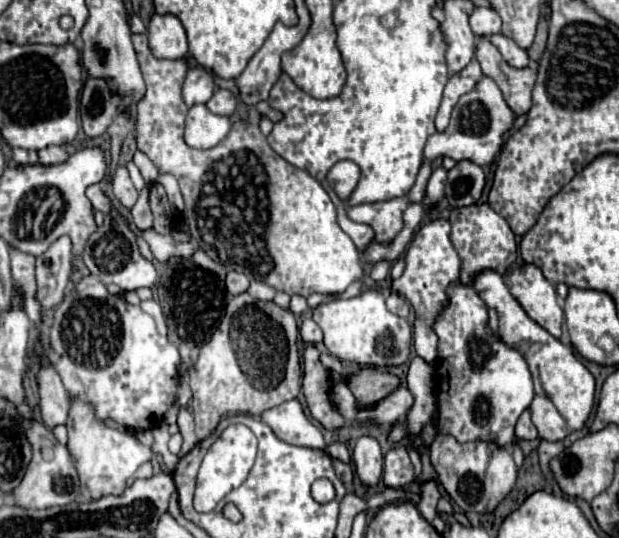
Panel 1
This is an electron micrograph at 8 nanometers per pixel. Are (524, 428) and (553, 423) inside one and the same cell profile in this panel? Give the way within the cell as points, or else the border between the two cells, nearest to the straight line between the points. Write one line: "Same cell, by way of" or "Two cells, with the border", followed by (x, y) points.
Two cells, with the border (529, 409), (531, 413), (532, 423), (536, 426), (539, 437)

